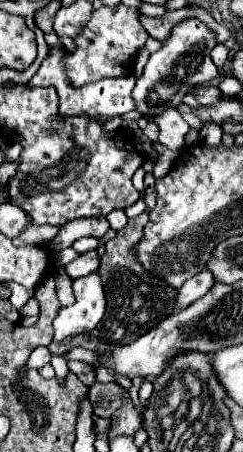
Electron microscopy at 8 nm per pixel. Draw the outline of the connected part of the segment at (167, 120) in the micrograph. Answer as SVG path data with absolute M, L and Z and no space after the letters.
M176 108L164 110L162 114L158 114L154 118L154 122L160 128L160 136L158 142L162 146L166 146L172 152L180 152L184 146L184 136L188 134L190 126L186 124L186 120L180 116L180 112Z

